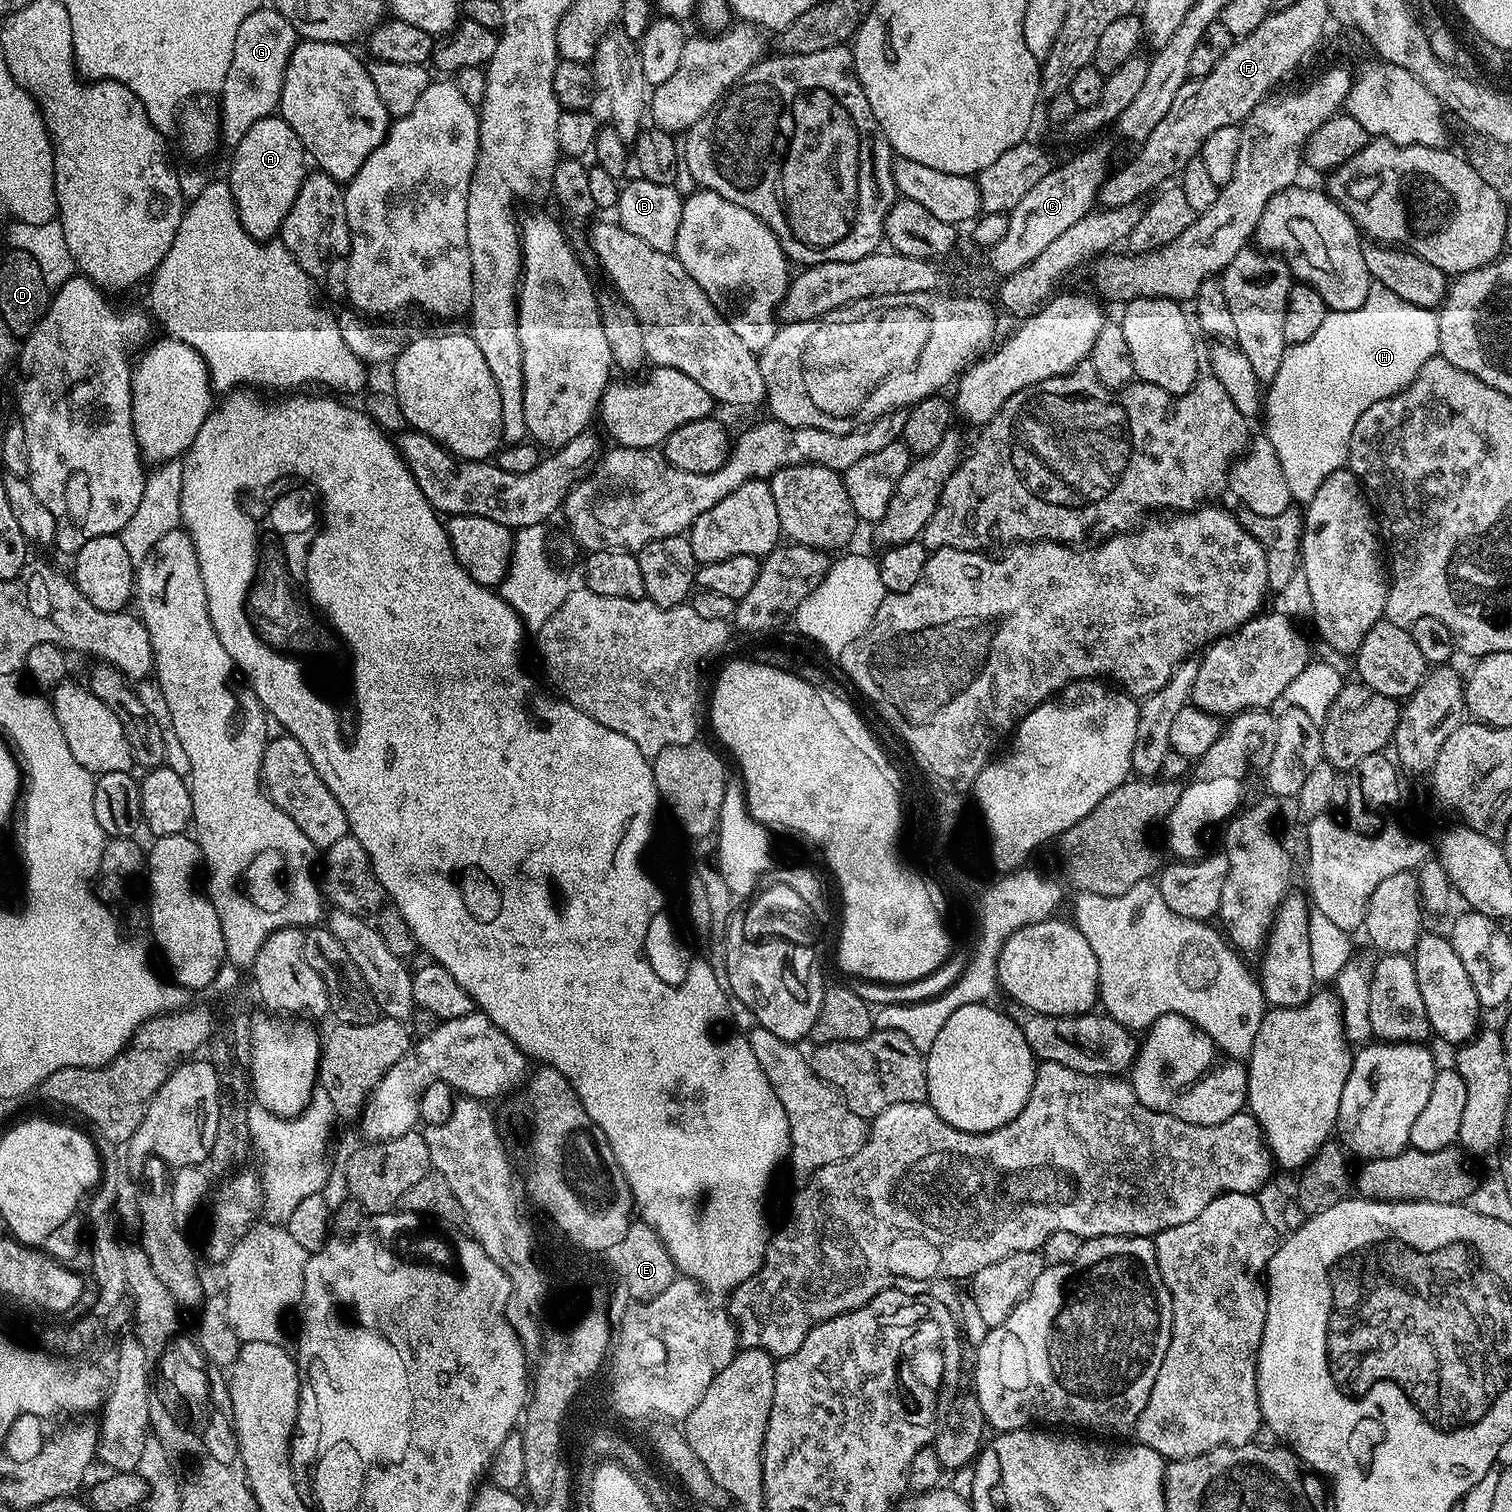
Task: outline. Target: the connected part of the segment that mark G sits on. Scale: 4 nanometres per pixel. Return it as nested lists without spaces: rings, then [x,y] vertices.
[[[261,6],[258,10],[254,10],[254,14],[243,20],[242,26],[238,26],[238,38],[234,38],[234,58],[230,58],[230,70],[226,70],[222,95],[219,97],[221,100],[218,100],[220,138],[223,147],[234,150],[238,142],[246,138],[246,130],[250,130],[254,122],[273,115],[279,109],[284,75],[297,43],[298,37],[294,26],[290,26],[290,22],[286,22],[286,18],[282,18],[282,14],[278,14],[271,6]]]

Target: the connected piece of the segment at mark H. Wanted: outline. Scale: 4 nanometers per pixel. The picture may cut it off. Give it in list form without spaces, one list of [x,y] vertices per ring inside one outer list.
[[[1373,283],[1370,294],[1366,294],[1366,302],[1362,302],[1358,310],[1329,311],[1328,316],[1322,318],[1322,326],[1318,326],[1314,338],[1285,347],[1282,366],[1278,366],[1278,374],[1274,374],[1266,388],[1262,421],[1268,431],[1266,438],[1270,446],[1274,446],[1274,454],[1278,454],[1278,462],[1282,462],[1286,486],[1290,486],[1290,494],[1297,505],[1310,503],[1318,486],[1322,486],[1330,474],[1347,465],[1350,434],[1354,434],[1358,418],[1362,418],[1374,402],[1396,396],[1410,386],[1418,370],[1437,356],[1440,351],[1439,321],[1439,315],[1433,309],[1414,306],[1398,298],[1394,290]]]

